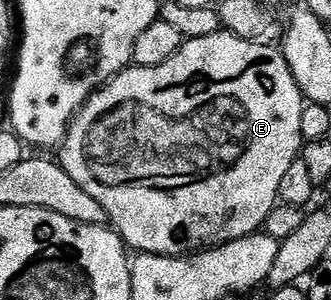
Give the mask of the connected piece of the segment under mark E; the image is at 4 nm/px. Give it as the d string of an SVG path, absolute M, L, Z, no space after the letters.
M219 32L212 36L200 36L199 38L188 38L183 41L182 46L176 52L176 56L172 56L172 60L164 60L164 64L160 64L156 68L144 68L143 66L135 66L133 64L121 70L114 79L106 85L95 90L87 102L84 103L78 115L70 123L70 130L66 134L66 139L62 141L60 147L60 164L64 168L64 172L68 172L68 176L72 176L72 180L76 180L76 184L80 184L80 188L84 188L84 192L88 192L88 196L94 197L100 204L100 208L104 208L109 225L113 227L119 238L126 243L131 251L141 252L143 254L160 254L163 256L191 256L197 255L199 252L210 250L211 247L220 247L226 242L240 240L249 234L257 234L265 227L268 220L268 212L272 212L272 208L279 205L278 193L280 192L280 179L287 174L291 164L300 157L304 145L304 139L300 132L300 112L304 105L304 99L300 88L296 84L296 80L292 76L292 68L288 68L285 56L282 55L281 49L277 45L266 46L263 42L249 42L248 40L240 40L236 35L229 32Z

